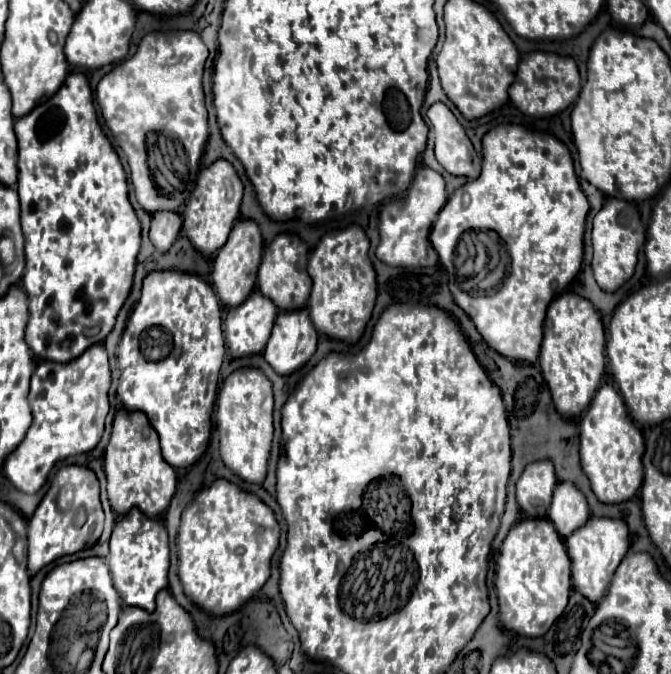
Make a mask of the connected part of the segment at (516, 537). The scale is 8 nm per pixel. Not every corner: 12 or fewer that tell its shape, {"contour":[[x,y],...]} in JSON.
{"contour":[[549,520],[509,530],[499,620],[539,638],[565,612],[571,562]]}

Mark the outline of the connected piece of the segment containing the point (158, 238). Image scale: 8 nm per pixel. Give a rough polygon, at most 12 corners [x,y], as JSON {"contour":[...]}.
{"contour":[[157,212],[149,238],[167,252],[181,232],[177,212]]}

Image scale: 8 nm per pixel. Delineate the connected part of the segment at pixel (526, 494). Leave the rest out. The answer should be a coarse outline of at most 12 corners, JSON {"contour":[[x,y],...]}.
{"contour":[[549,460],[517,482],[523,518],[547,518],[557,478]]}

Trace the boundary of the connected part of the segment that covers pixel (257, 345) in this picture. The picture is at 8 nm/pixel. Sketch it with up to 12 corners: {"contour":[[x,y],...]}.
{"contour":[[261,292],[227,312],[233,358],[261,354],[277,306]]}

